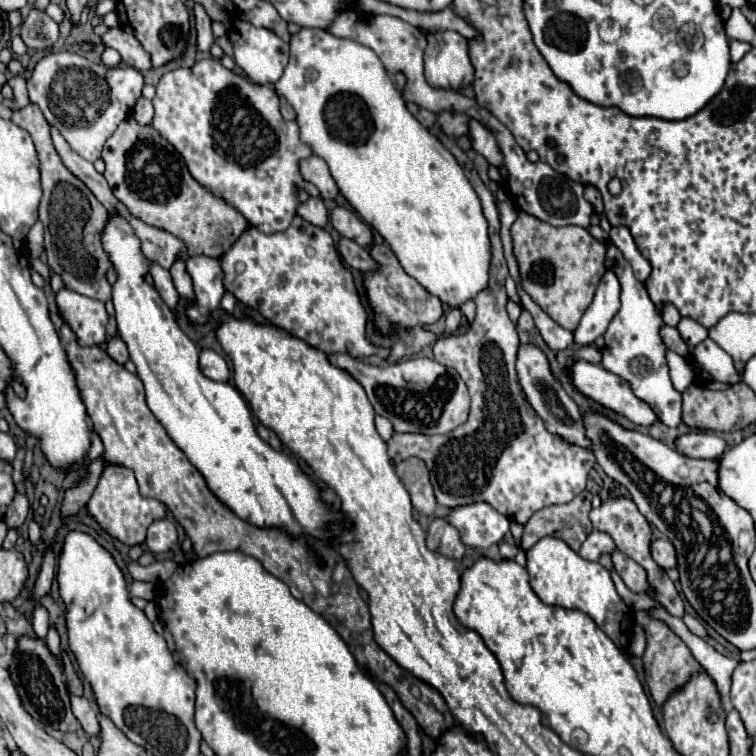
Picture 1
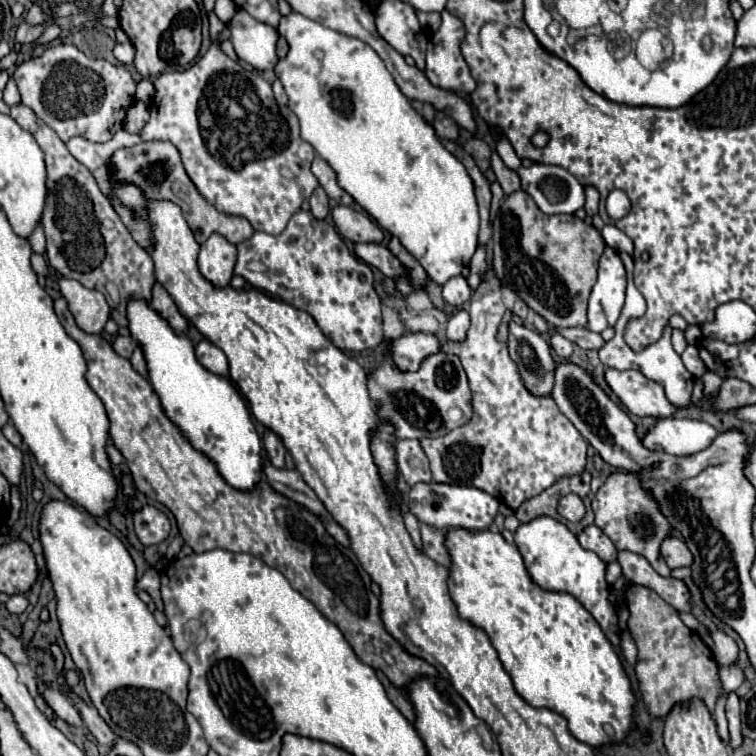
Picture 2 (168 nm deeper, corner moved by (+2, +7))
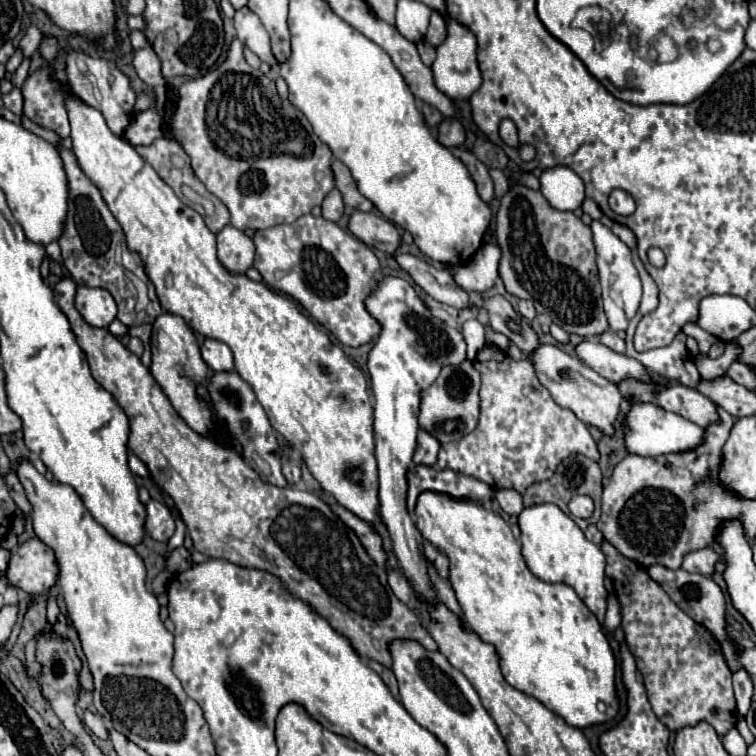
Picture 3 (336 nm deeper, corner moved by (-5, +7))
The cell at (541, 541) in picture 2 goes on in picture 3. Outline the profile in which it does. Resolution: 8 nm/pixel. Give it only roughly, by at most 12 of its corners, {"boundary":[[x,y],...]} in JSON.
{"boundary":[[552,503],[518,515],[522,555],[604,625],[606,557]]}

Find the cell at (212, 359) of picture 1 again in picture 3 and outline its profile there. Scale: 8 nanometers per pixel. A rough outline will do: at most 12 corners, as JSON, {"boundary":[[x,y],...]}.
{"boundary":[[206,339],[202,359],[212,371],[232,371],[234,355],[228,345]]}

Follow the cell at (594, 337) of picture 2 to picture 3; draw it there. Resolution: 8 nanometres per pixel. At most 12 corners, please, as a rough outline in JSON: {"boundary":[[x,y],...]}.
{"boundary":[[614,331],[598,335],[602,345],[624,353],[624,341]]}

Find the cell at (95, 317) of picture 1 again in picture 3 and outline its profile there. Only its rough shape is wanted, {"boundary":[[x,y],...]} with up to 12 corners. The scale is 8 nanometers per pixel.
{"boundary":[[80,285],[76,309],[92,327],[116,319],[116,301],[106,289]]}

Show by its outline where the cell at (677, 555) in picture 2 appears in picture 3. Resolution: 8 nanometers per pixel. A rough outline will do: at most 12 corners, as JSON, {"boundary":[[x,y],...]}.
{"boundary":[[712,549],[684,555],[682,569],[712,575],[720,555]]}

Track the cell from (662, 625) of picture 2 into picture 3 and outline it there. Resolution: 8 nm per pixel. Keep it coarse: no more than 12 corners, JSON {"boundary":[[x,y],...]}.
{"boundary":[[608,541],[626,643],[670,731],[736,725],[720,643]]}

